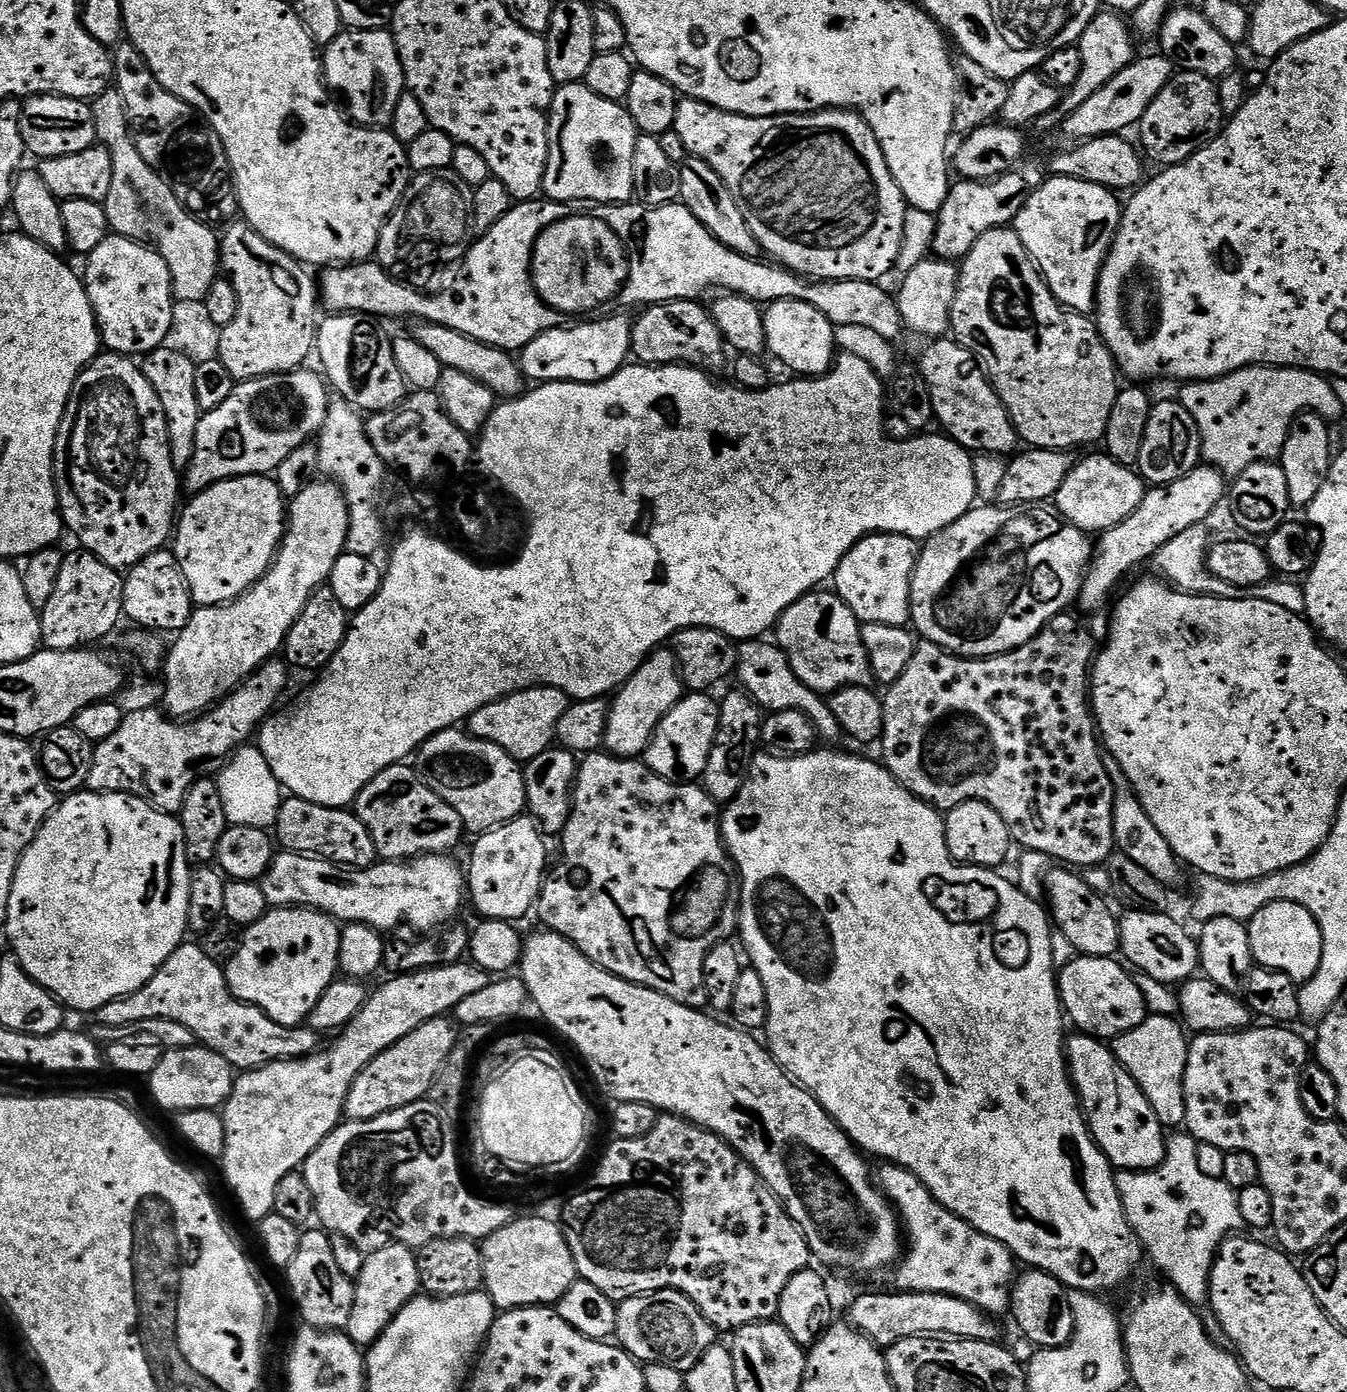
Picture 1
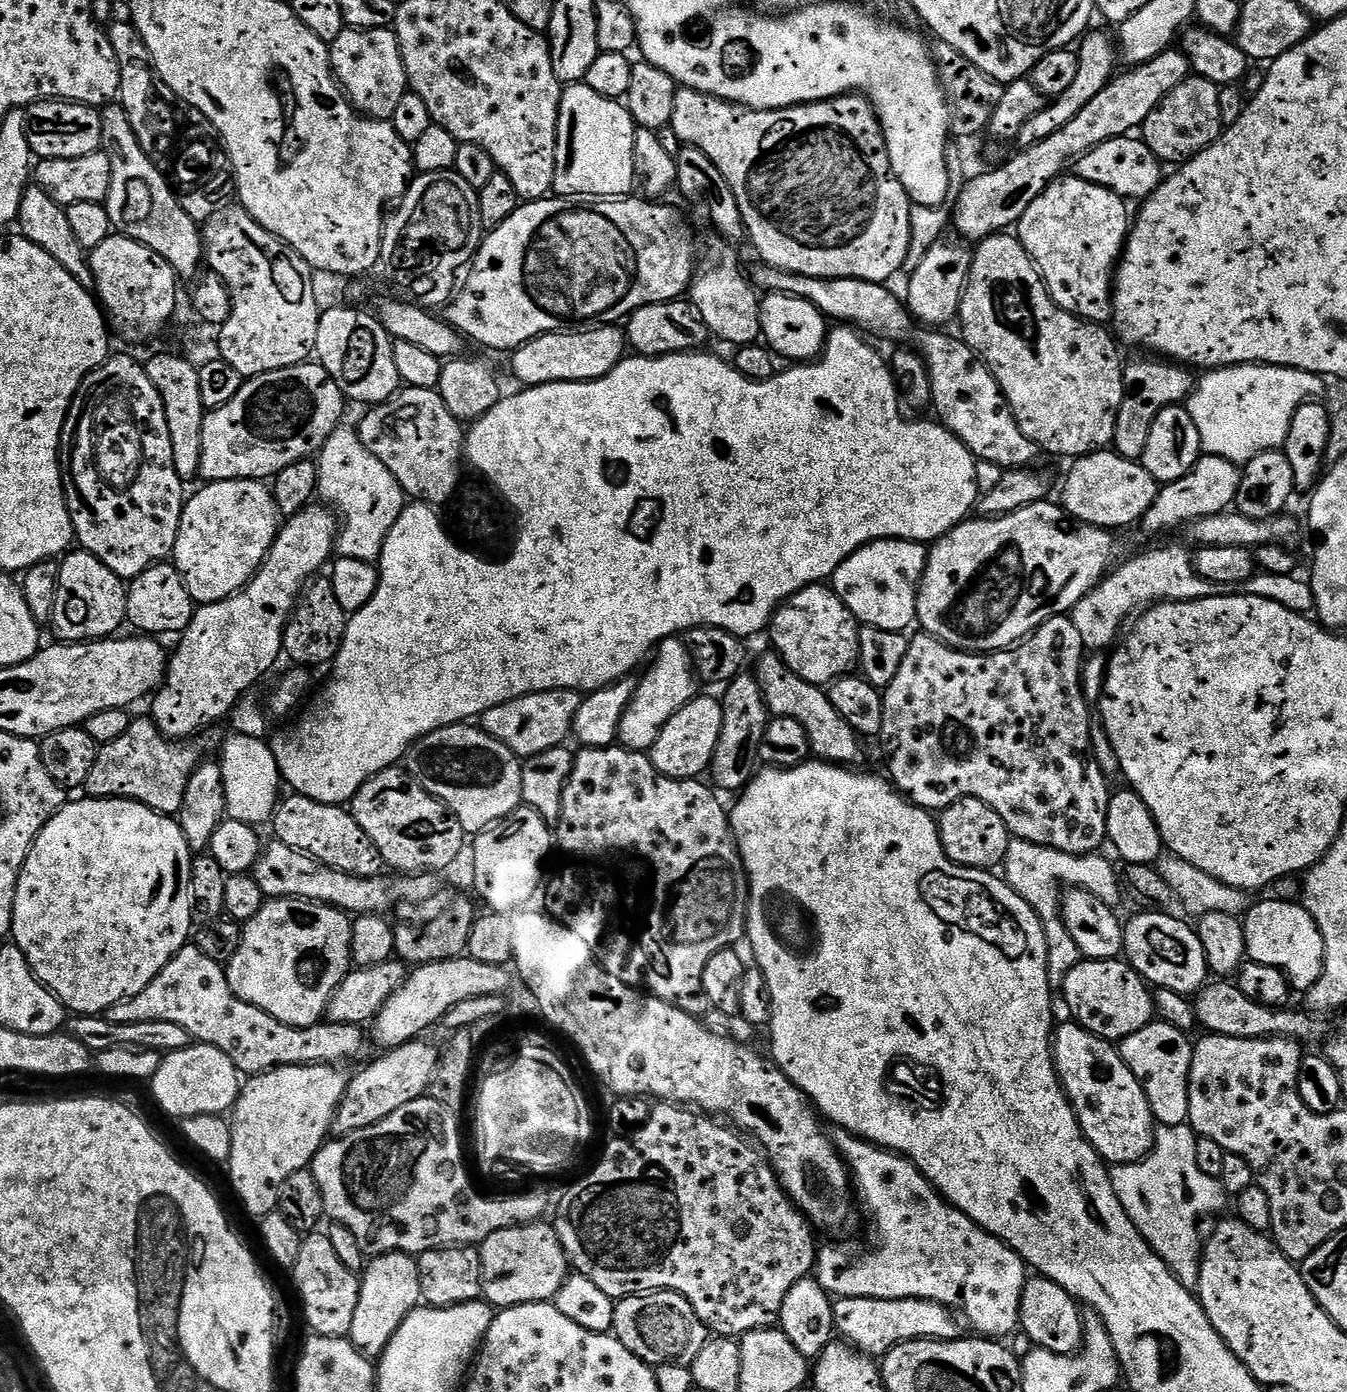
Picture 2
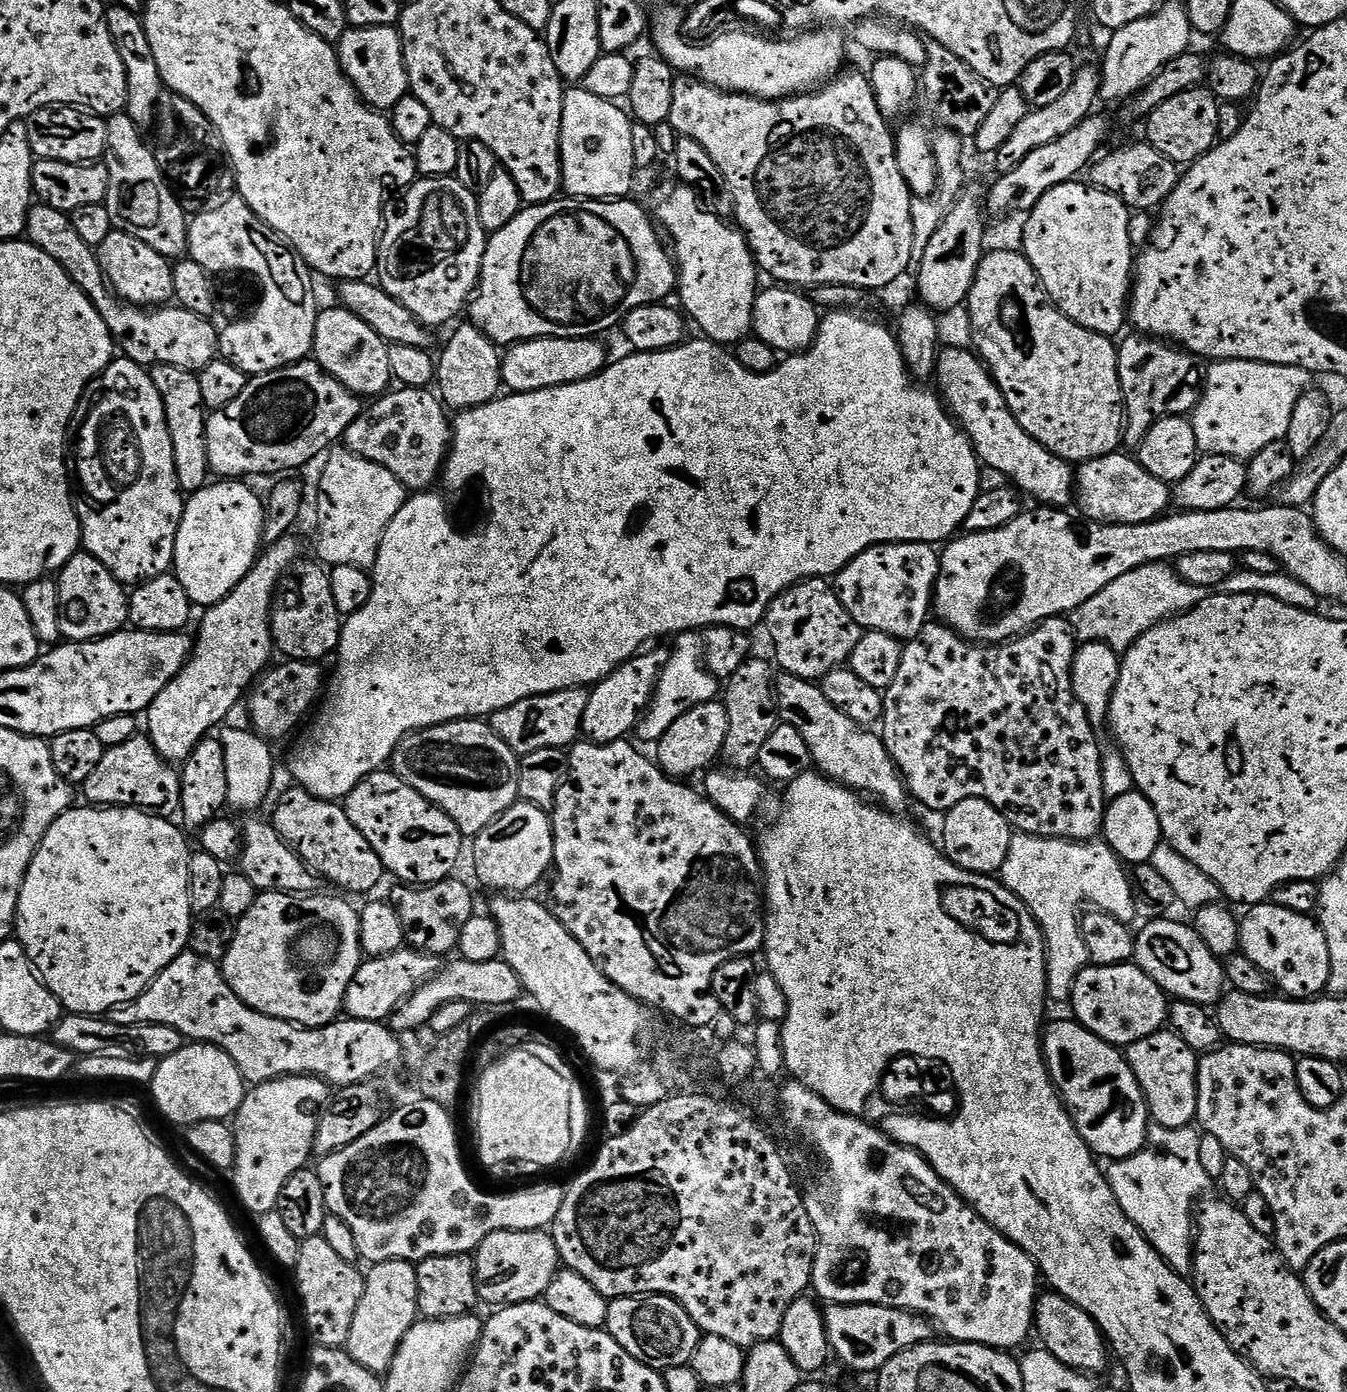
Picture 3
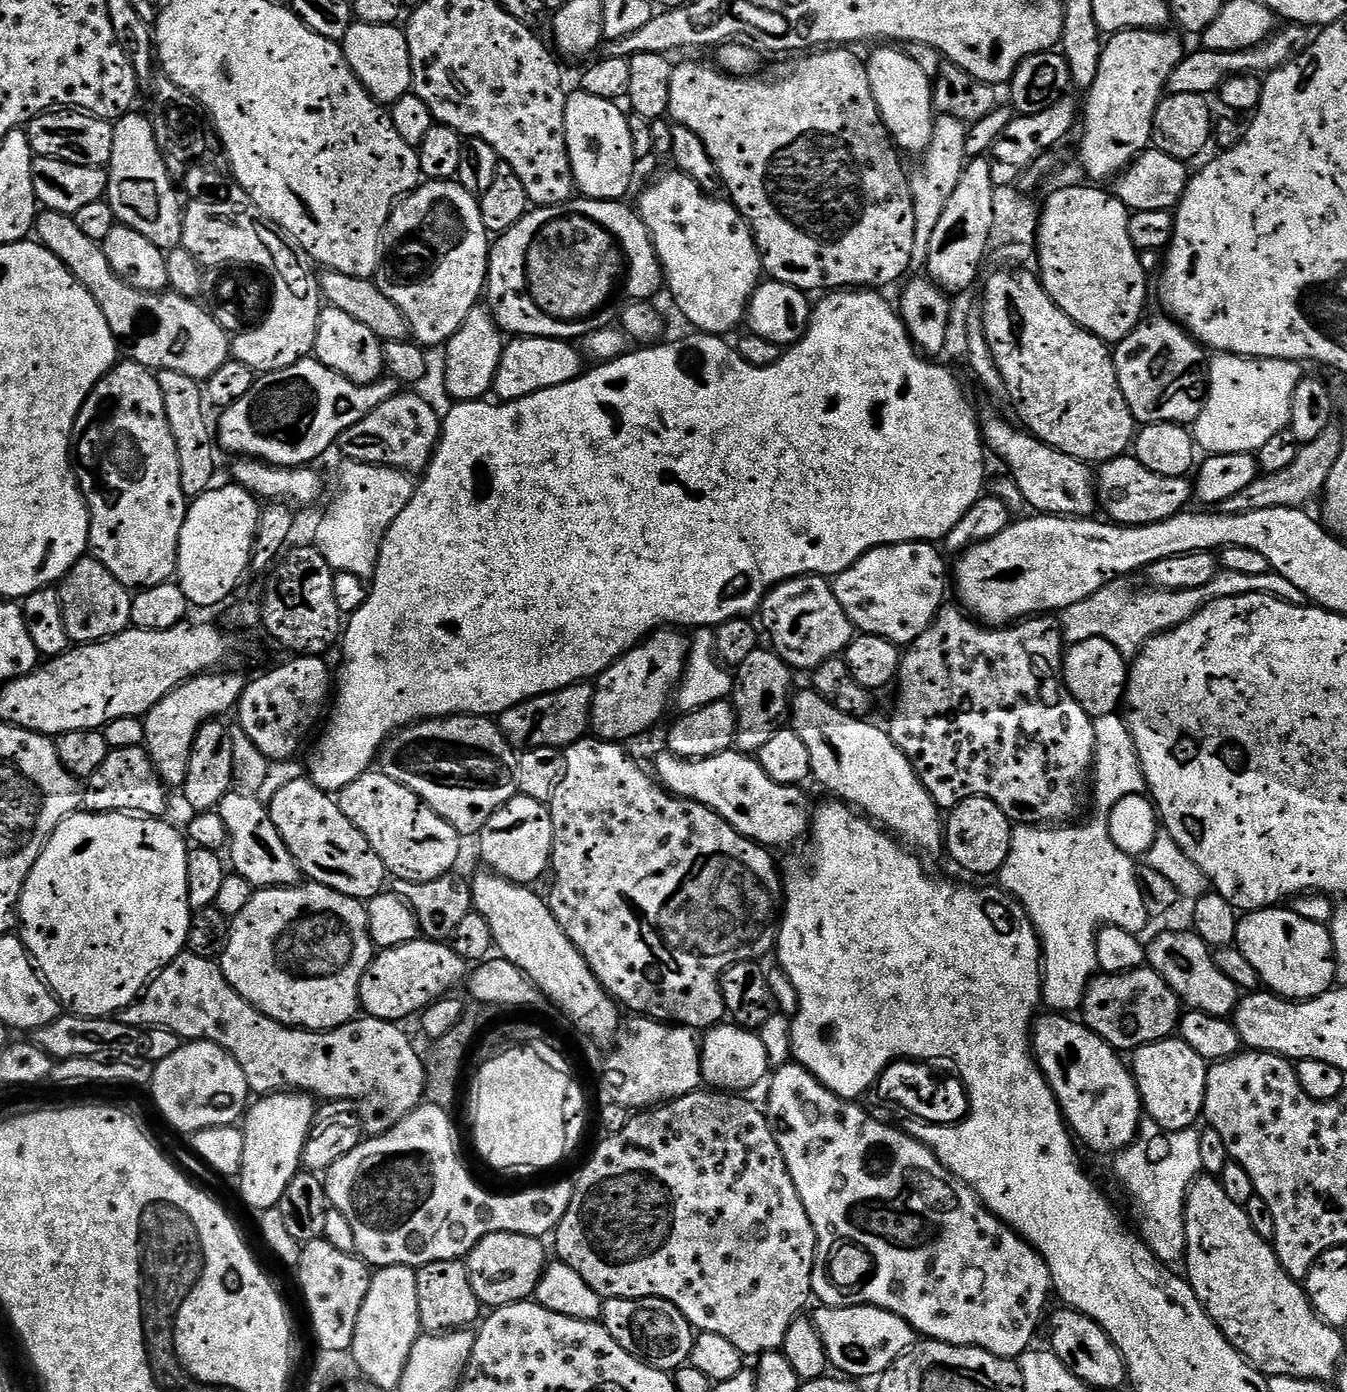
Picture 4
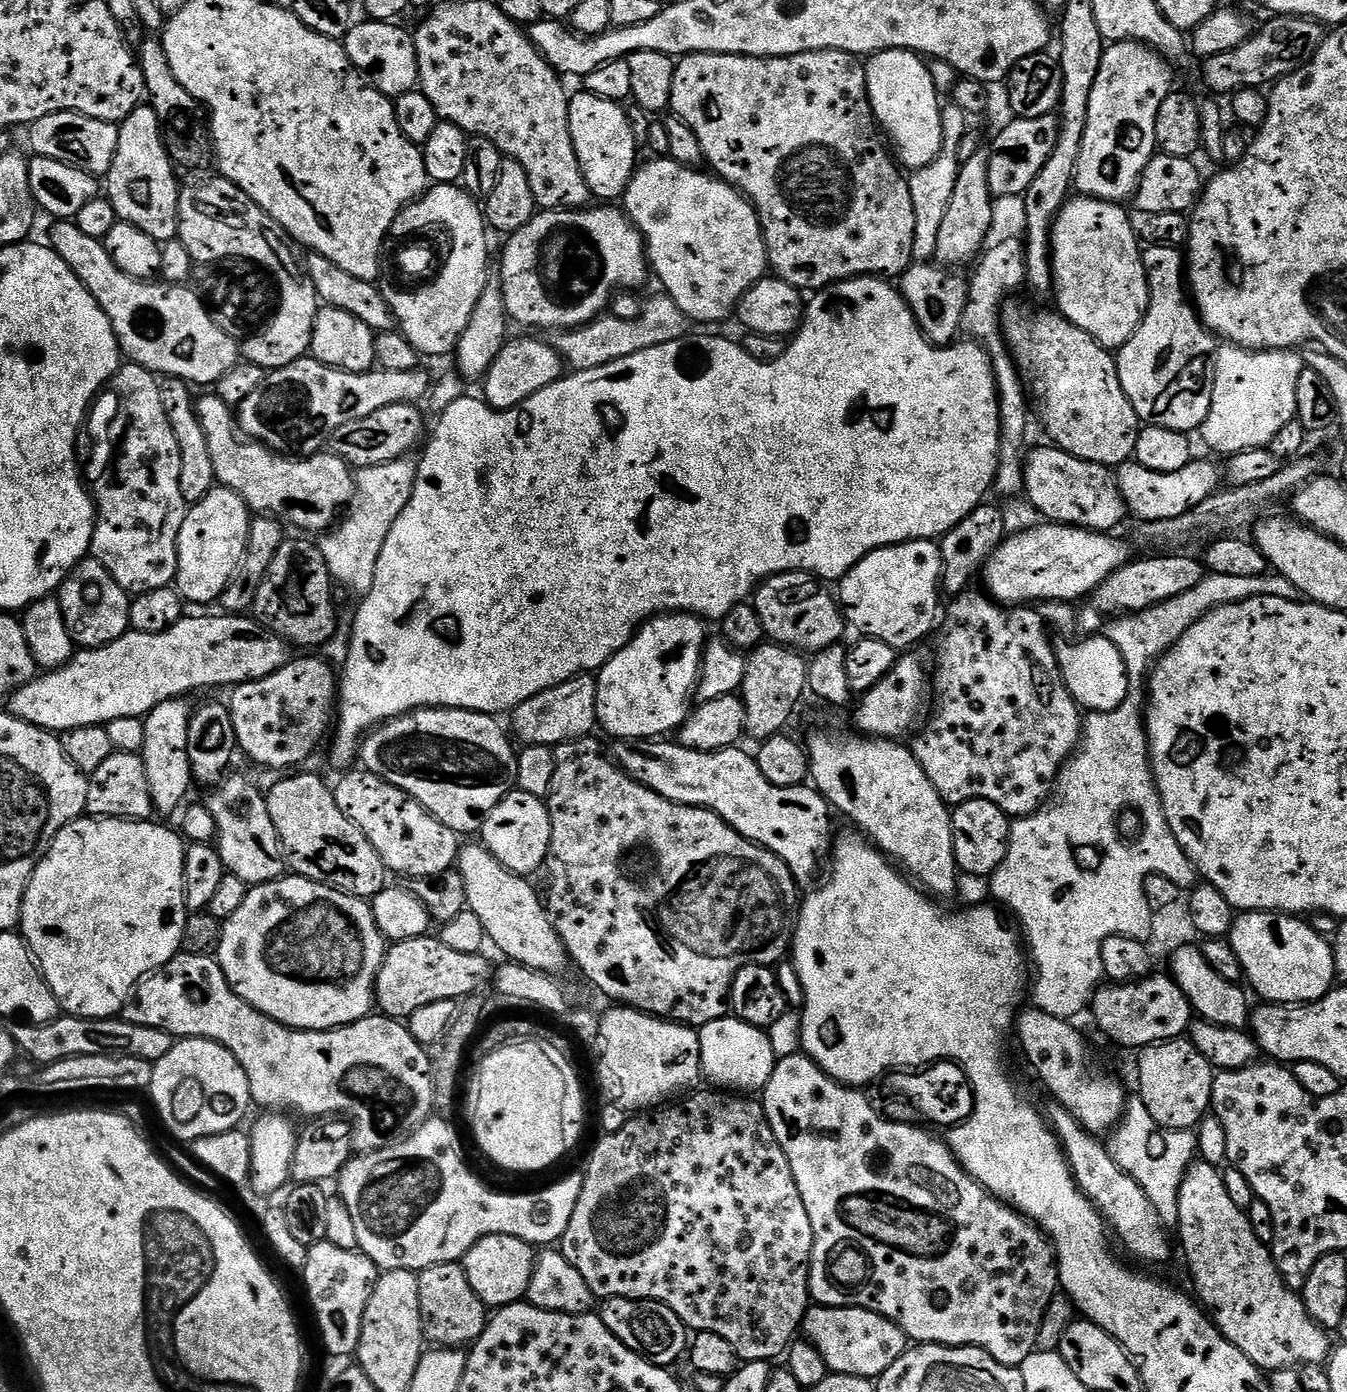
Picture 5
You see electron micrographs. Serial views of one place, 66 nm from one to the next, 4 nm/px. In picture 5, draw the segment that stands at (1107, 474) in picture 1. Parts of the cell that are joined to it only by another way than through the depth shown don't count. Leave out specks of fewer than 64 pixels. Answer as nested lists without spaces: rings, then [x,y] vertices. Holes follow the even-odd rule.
[[[1193,459],[1191,464],[1182,466],[1177,472],[1159,472],[1146,470],[1146,466],[1129,462],[1115,469],[1116,485],[1124,499],[1125,509],[1137,516],[1137,521],[1169,520],[1186,514],[1189,508],[1198,506],[1198,502],[1206,502],[1213,492],[1222,484],[1222,472],[1208,460]]]

